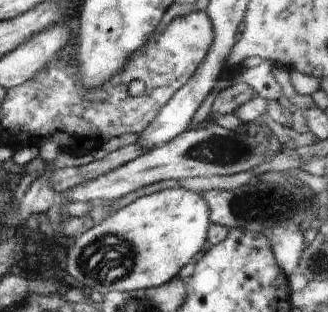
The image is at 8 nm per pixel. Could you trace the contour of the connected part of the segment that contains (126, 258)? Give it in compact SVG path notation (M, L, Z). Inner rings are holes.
M169 188L151 195L139 197L129 205L108 216L103 222L78 234L74 245L67 251L66 273L82 283L90 292L131 292L132 290L157 288L168 283L180 273L180 269L194 261L207 240L211 221L209 209L199 193L186 188Z

